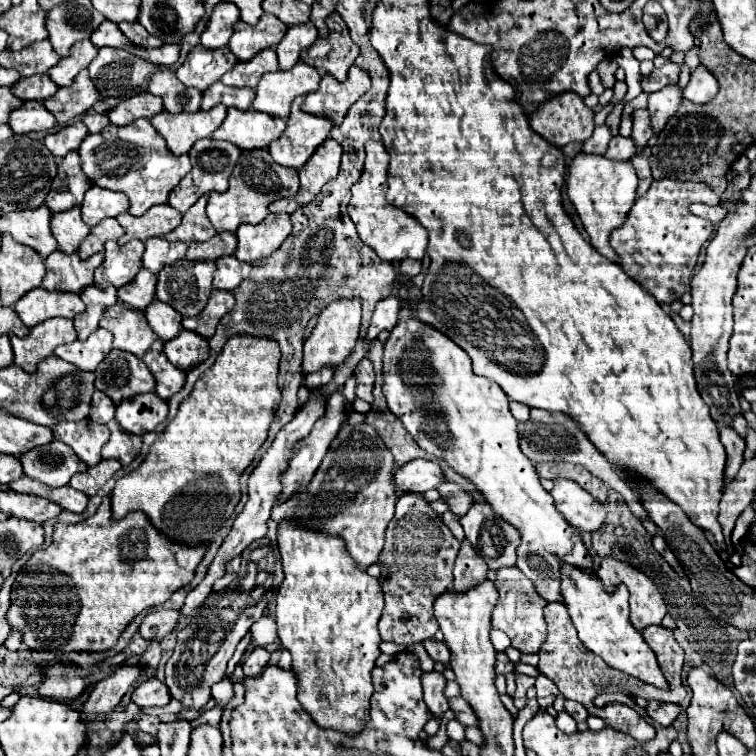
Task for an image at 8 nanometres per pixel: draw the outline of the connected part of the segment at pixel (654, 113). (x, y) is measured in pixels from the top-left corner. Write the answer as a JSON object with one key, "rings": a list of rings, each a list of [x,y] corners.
{"rings":[[[678,83],[672,87],[664,87],[648,97],[648,111],[652,117],[654,133],[658,133],[666,125],[666,121],[676,113],[680,101],[682,101],[682,89]]]}

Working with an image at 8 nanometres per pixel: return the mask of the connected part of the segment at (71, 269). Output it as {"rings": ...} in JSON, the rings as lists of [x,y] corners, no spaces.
{"rings":[[[54,251],[44,259],[46,277],[42,279],[42,287],[48,291],[82,291],[84,287],[94,283],[92,271],[88,263],[78,257],[78,253],[66,255],[62,251]]]}

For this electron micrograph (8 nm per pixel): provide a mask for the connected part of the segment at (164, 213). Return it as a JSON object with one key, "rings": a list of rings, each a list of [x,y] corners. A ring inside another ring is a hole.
{"rings":[[[164,203],[164,205],[154,205],[142,217],[122,213],[116,219],[126,229],[126,233],[118,239],[118,243],[124,245],[130,239],[144,241],[144,239],[150,239],[150,237],[164,237],[166,233],[174,231],[182,223],[182,213],[172,209],[168,203]]]}

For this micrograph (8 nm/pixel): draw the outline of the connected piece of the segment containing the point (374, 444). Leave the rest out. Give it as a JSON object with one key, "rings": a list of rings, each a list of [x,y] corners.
{"rings":[[[344,425],[340,435],[336,435],[336,439],[332,441],[332,447],[328,449],[322,465],[318,467],[314,479],[310,481],[310,485],[292,495],[290,499],[286,499],[284,503],[276,503],[276,507],[272,509],[272,519],[274,521],[282,521],[286,517],[296,517],[300,519],[304,525],[308,527],[318,527],[324,533],[334,533],[340,535],[346,541],[346,547],[350,551],[350,555],[360,563],[360,567],[368,567],[370,563],[378,561],[378,555],[384,547],[384,533],[388,523],[392,521],[394,515],[394,505],[396,505],[396,487],[394,487],[394,459],[392,459],[392,451],[388,451],[388,447],[384,447],[384,441],[380,439],[378,431],[374,427],[368,425]]]}

